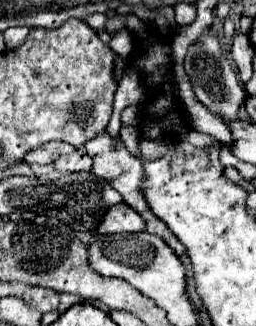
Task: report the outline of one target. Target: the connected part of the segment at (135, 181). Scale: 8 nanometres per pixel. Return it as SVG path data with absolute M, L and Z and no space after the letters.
M106 131L100 133L98 137L94 137L92 141L88 141L88 143L86 143L86 151L88 151L90 157L94 159L92 171L94 171L98 177L106 179L106 181L126 199L126 203L128 203L136 213L142 215L142 219L146 221L146 231L152 233L152 235L162 237L180 257L186 257L186 249L182 247L182 243L178 243L178 239L174 239L174 233L148 209L146 199L142 199L142 163L140 163L134 155L130 155L122 143L114 141Z

